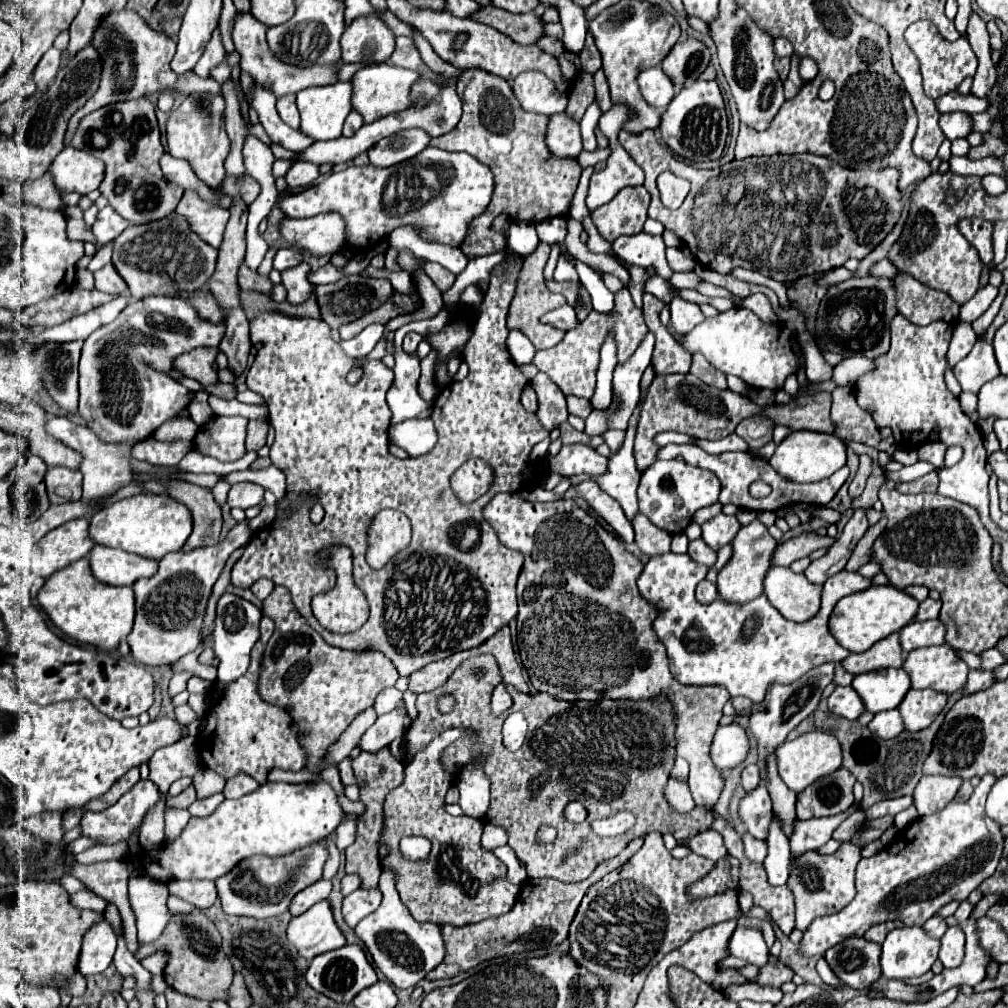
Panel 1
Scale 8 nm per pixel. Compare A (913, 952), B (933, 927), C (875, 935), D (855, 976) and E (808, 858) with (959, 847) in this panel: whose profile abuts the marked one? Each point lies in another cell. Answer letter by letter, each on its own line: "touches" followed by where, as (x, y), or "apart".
A: touches (913, 925)
B: touches (928, 919)
C: touches (884, 922)
D: touches (841, 941)
E: touches (844, 905)

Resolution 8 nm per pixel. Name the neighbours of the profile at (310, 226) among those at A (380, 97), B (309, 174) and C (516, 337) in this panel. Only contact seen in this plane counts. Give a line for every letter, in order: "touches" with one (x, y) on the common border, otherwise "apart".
A: apart
B: apart
C: apart

